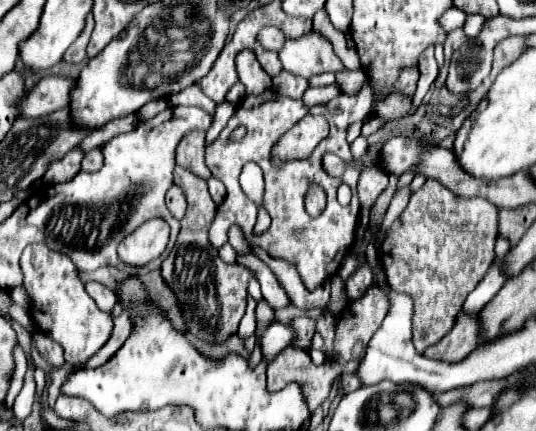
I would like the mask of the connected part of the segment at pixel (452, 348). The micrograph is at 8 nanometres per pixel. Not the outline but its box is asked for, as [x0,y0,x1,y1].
[425,314,481,364]

